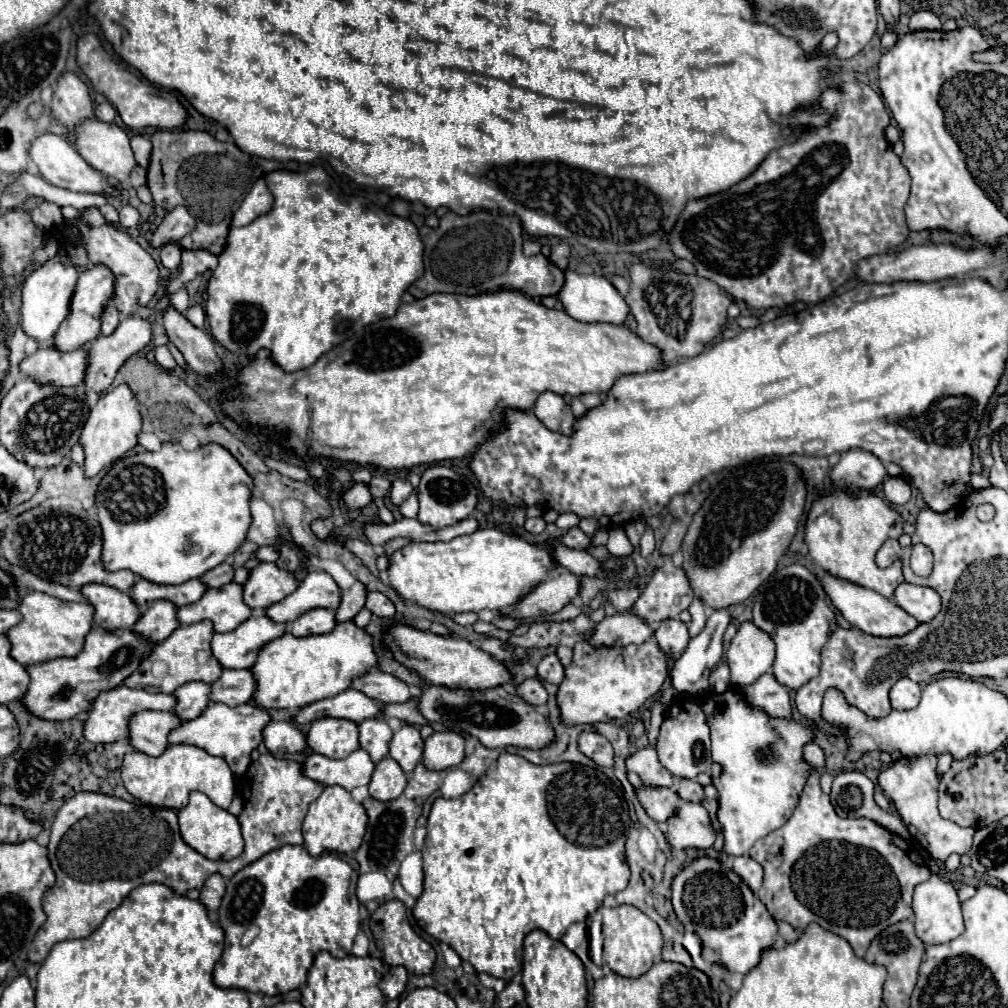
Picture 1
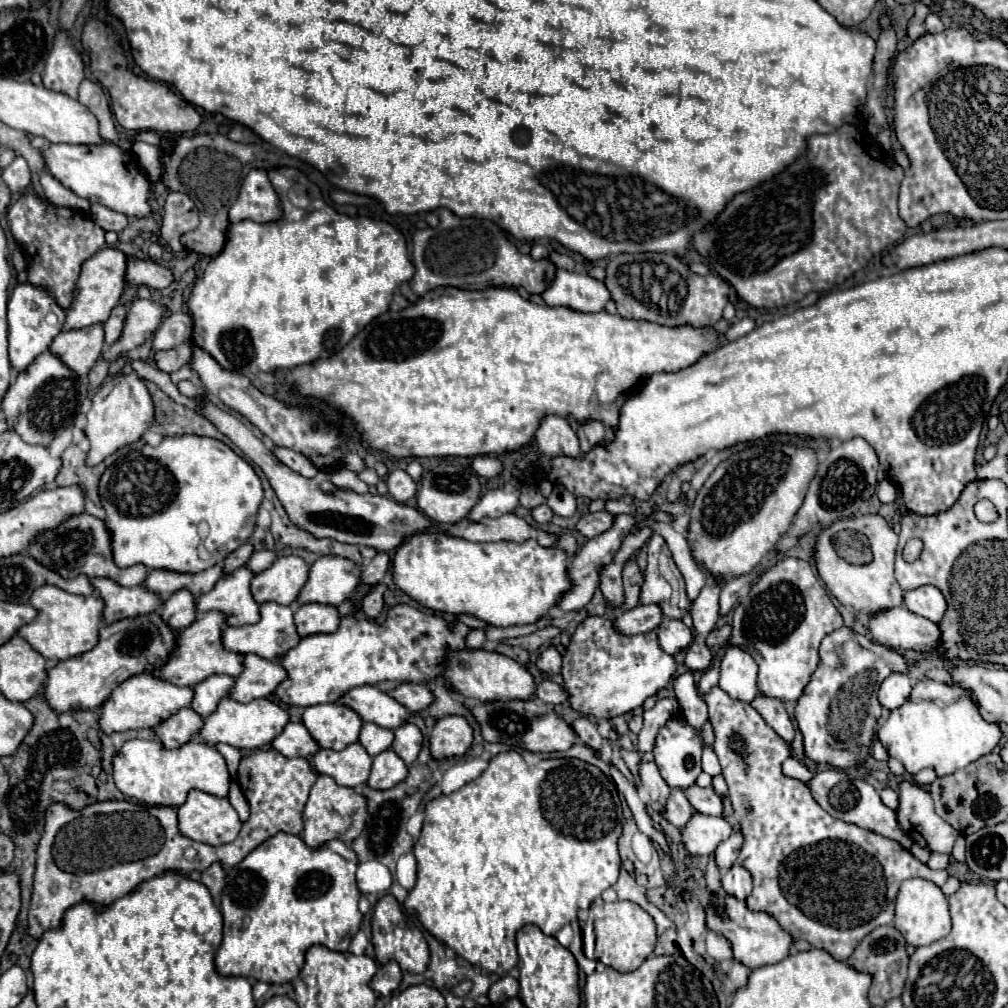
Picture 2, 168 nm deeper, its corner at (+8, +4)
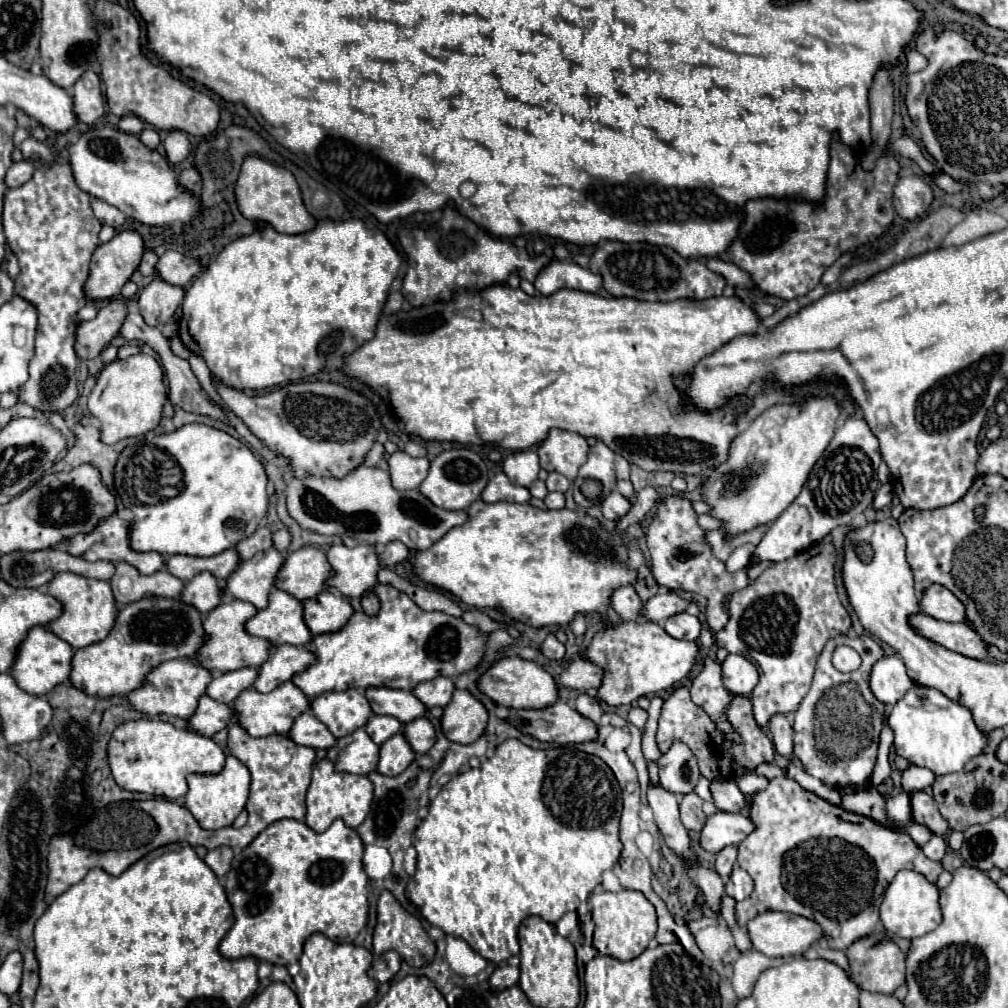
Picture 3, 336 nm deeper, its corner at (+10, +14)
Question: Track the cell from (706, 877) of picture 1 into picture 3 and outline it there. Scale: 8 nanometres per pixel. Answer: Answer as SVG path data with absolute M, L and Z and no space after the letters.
M764 912L748 922L748 934L754 944L754 950L762 952L768 958L796 958L802 956L812 944L816 944L824 934L822 928L804 916L786 914L786 912Z

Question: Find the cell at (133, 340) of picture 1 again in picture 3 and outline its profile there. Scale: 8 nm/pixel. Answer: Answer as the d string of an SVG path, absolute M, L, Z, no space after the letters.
M154 278L140 294L138 306L148 326L164 326L172 320L184 298L184 288L172 286L162 278Z

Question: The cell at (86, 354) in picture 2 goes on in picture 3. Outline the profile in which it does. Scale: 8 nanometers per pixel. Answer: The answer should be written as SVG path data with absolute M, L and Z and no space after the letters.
M110 300L104 308L98 310L98 316L94 320L82 322L78 326L76 354L80 358L98 358L102 348L108 346L114 336L118 336L126 314L128 308L124 300Z

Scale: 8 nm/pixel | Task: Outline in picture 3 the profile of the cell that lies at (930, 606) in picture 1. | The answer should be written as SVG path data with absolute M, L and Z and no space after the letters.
M930 586L922 596L920 596L920 606L922 612L942 620L942 622L968 622L966 618L966 606L944 586Z

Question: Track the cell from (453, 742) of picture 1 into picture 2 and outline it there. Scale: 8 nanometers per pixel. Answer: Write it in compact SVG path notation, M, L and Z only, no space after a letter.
M462 716L440 718L430 734L430 754L436 760L464 756L472 744L472 728Z

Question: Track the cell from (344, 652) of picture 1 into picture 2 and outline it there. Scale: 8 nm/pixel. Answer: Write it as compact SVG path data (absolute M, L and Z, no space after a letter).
M408 604L394 606L384 624L342 616L336 632L304 636L288 656L278 660L286 670L286 680L276 686L272 696L282 704L314 706L336 702L350 688L364 684L388 686L400 682L426 682L442 674L446 652L466 648L464 638L470 630L472 628L460 622L456 622L454 630L448 630L446 620L424 614Z

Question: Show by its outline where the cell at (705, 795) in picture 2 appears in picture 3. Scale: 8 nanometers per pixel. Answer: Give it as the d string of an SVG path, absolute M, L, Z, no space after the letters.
M716 780L710 784L714 802L724 812L742 812L748 808L748 798L738 790L734 780Z

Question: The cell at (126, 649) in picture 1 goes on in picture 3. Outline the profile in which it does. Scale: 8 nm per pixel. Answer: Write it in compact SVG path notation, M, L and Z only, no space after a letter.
M162 596L130 602L120 610L106 640L74 652L70 680L76 688L96 698L124 696L142 686L146 674L162 662L174 658L194 658L206 640L208 636L202 628L202 614L194 606Z

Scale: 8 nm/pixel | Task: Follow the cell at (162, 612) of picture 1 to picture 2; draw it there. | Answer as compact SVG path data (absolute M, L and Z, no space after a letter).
M178 590L164 600L164 608L160 608L158 614L174 632L182 630L196 618L194 596L188 590Z

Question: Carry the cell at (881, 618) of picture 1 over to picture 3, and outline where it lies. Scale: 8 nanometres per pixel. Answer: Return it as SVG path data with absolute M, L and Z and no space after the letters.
M916 614L910 618L910 624L926 638L942 644L944 648L964 654L968 658L986 660L992 662L988 654L988 644L978 638L978 634L968 624L950 624L950 622L938 622L936 618L930 618L926 614Z

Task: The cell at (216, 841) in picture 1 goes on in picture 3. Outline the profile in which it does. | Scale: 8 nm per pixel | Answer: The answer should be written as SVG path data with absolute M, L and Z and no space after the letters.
M226 756L226 766L218 774L188 774L188 794L186 808L194 814L198 824L206 830L218 830L230 826L234 818L246 806L250 794L250 772L248 768L234 756Z

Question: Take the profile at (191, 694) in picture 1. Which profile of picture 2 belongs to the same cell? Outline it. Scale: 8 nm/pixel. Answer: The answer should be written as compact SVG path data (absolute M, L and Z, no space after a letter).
M208 676L208 680L202 680L192 690L196 696L192 698L190 708L194 712L200 712L200 716L208 716L216 710L216 704L220 698L228 696L228 690L232 688L234 678L230 676Z

